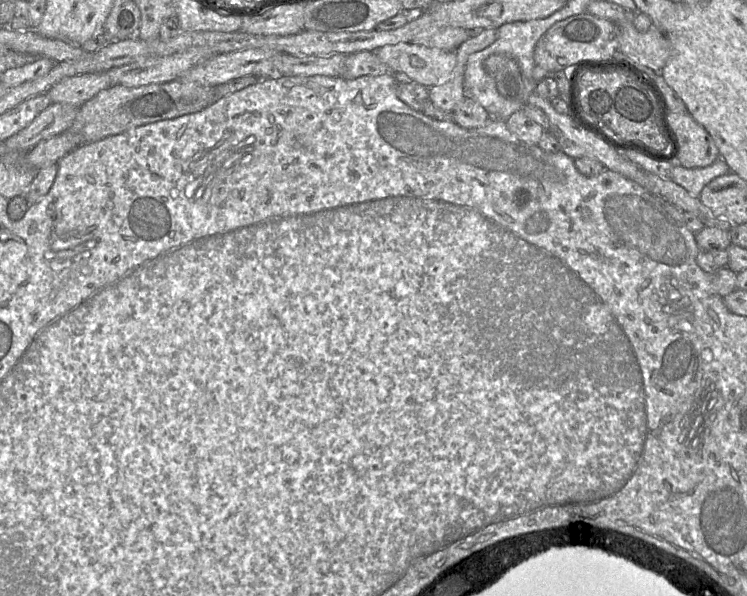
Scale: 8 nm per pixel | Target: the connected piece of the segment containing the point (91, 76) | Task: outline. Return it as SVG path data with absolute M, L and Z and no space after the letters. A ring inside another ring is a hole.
M90 72L65 78L46 93L52 103L81 107L101 90L112 86L112 81L105 72Z

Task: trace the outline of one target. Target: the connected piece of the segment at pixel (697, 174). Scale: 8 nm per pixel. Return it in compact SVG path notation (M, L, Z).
M719 158L704 168L685 168L675 165L672 180L684 188L691 196L699 198L703 187L713 179L730 173L731 170L724 159Z

